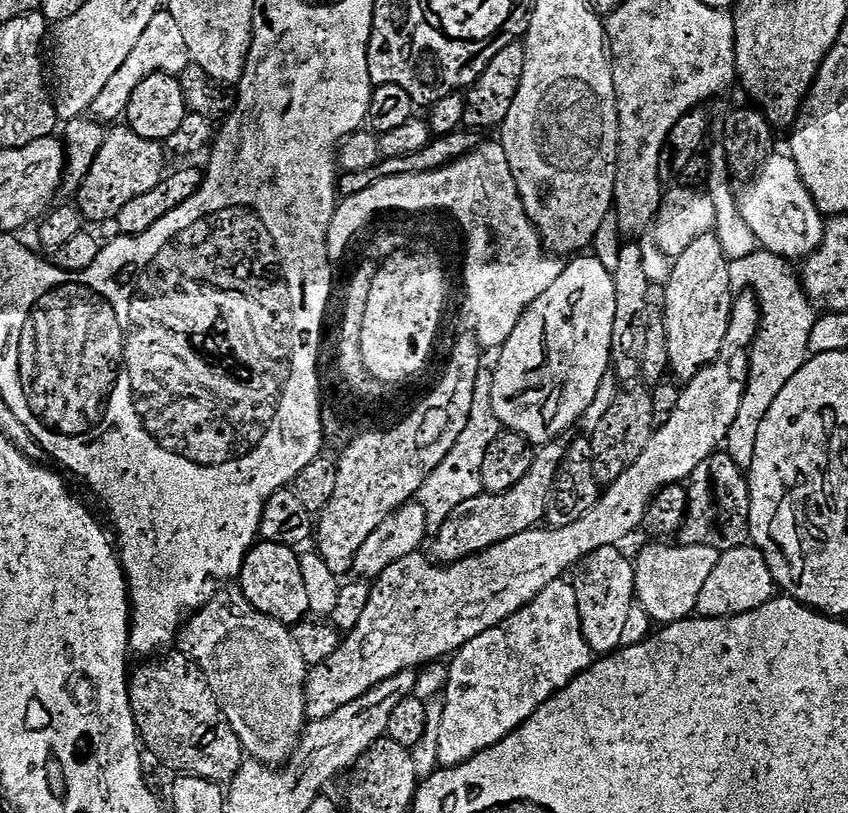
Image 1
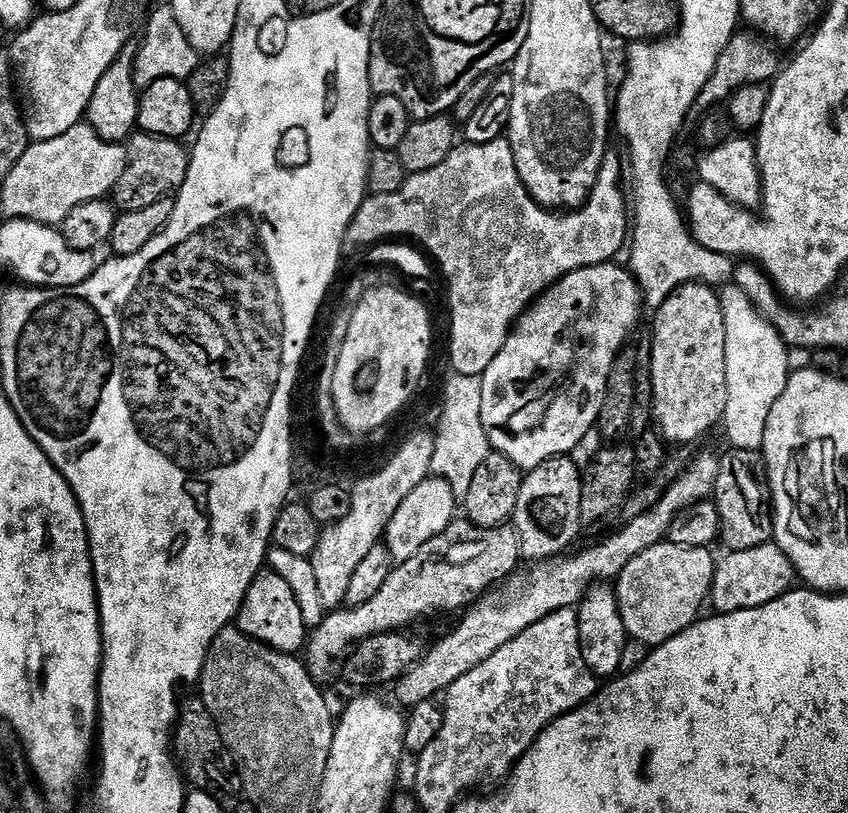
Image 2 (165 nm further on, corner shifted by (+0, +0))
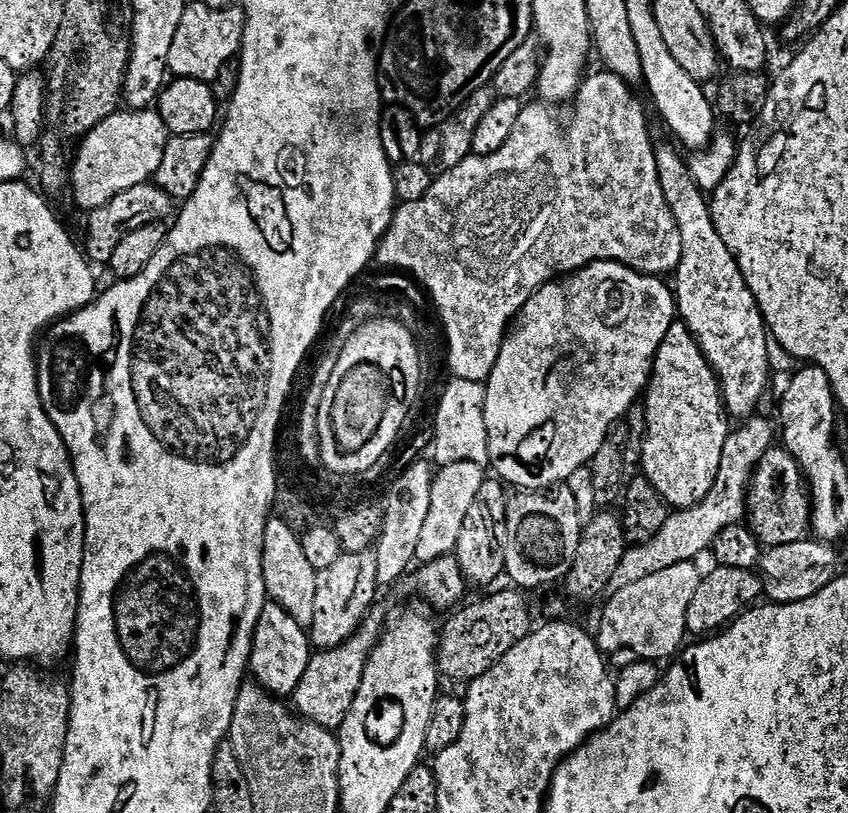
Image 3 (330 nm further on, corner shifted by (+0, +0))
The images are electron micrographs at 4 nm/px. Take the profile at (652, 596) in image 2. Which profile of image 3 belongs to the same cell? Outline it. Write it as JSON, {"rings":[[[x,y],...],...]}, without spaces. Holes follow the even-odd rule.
{"rings":[[[692,562],[670,566],[659,574],[650,574],[650,578],[641,578],[639,582],[611,593],[600,616],[600,633],[597,631],[594,636],[600,651],[611,654],[630,650],[641,660],[671,661],[686,640],[686,610],[690,610],[690,602],[702,579],[702,572],[696,567]]]}

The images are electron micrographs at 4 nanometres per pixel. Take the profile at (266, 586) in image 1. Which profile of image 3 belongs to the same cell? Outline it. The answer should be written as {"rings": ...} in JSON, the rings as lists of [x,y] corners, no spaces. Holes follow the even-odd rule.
{"rings":[[[265,603],[262,614],[258,618],[258,626],[254,630],[252,653],[248,659],[248,666],[255,683],[261,684],[267,692],[277,698],[291,697],[296,691],[298,682],[302,682],[302,674],[306,674],[306,666],[314,655],[310,643],[309,633],[282,606]]]}

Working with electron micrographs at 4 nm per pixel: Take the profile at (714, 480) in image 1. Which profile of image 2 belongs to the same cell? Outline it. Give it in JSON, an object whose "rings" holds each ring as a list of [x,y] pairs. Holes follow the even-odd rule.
{"rings":[[[728,450],[728,453],[720,456],[714,503],[720,515],[722,544],[733,552],[751,550],[772,540],[770,493],[765,477],[756,473],[756,464],[758,468],[758,456],[755,451]]]}

